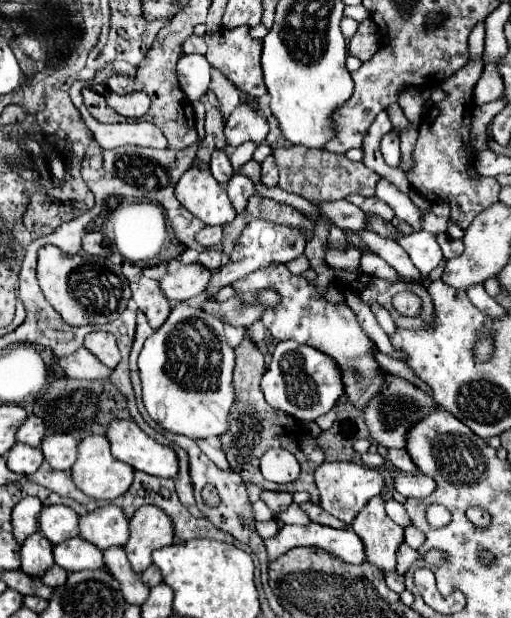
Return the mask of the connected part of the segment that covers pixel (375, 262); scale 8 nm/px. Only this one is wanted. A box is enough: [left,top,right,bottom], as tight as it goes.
[360,255,398,281]

